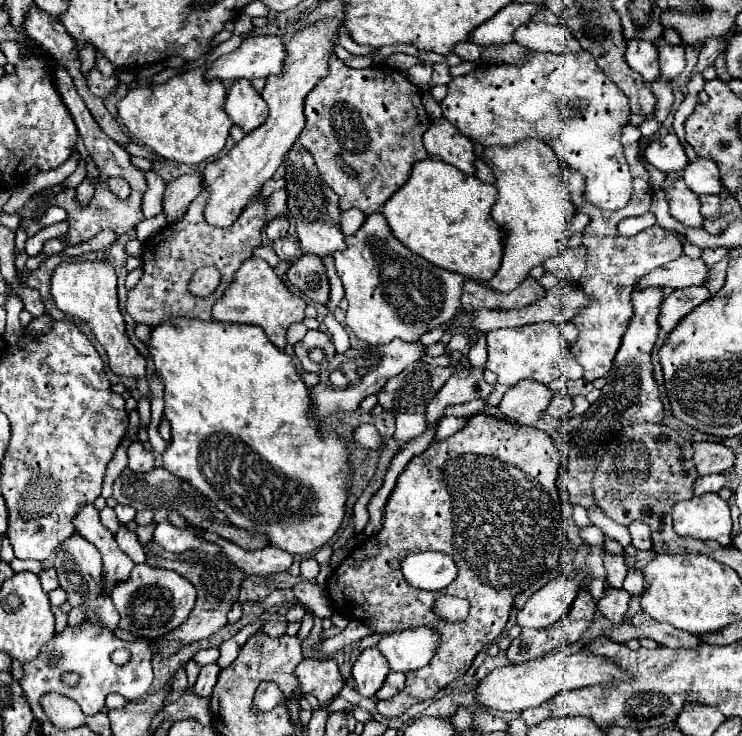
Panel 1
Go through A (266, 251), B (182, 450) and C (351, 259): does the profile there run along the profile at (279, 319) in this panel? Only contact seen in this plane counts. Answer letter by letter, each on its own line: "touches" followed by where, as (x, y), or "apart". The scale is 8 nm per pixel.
A: touches (264, 260)
B: touches (255, 325)
C: apart

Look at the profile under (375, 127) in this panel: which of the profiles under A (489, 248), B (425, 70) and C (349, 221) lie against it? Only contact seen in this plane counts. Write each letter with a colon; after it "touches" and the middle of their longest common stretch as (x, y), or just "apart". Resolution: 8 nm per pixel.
A: touches (403, 182)
B: touches (410, 82)
C: touches (356, 208)

